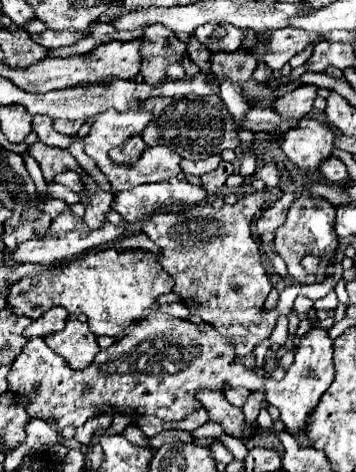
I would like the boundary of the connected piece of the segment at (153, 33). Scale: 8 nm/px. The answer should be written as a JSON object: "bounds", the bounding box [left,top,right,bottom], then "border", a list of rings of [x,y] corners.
{"bounds":[141,24,189,84],"border":[[[153,24],[143,32],[141,74],[147,84],[161,84],[167,78],[169,64],[183,64],[189,58],[187,44],[181,42],[171,28]]]}

